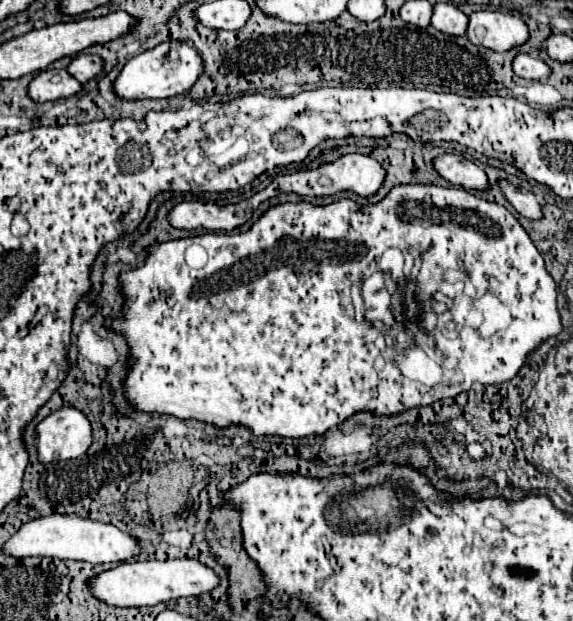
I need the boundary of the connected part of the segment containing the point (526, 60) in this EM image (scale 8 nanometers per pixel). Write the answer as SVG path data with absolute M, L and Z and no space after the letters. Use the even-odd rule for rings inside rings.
M519 54L513 62L513 70L517 76L529 80L547 80L551 74L551 68L541 58L533 58L529 54Z

